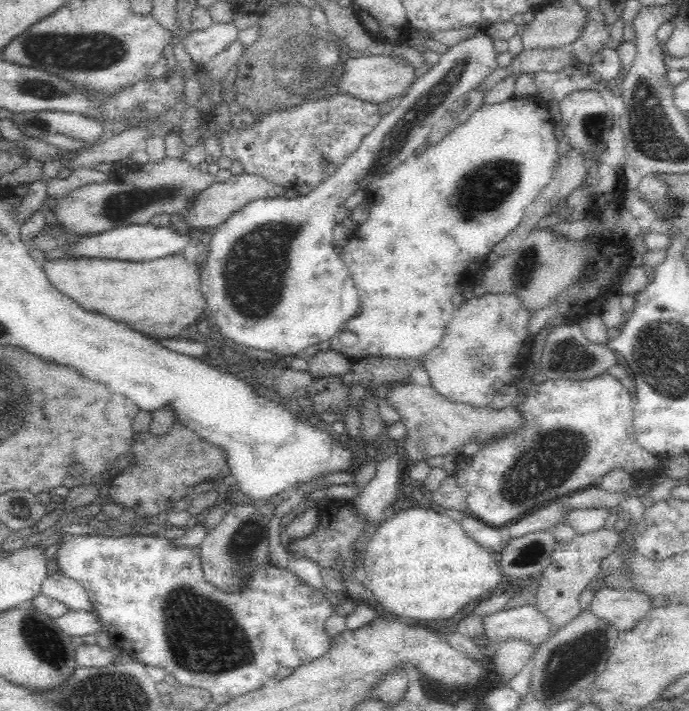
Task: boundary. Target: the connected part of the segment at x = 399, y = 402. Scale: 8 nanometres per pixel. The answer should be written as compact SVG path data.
M412 382L390 387L390 405L400 413L408 434L405 444L406 465L414 461L426 461L433 456L448 453L459 454L462 447L471 442L488 445L523 434L528 427L528 417L522 405L508 404L492 408L492 404L471 404L462 400L451 400L439 394L431 385L427 387Z

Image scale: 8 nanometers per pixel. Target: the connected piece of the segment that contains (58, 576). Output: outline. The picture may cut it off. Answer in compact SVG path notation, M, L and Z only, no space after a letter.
M60 569L46 577L41 586L41 594L66 603L76 611L93 611L85 588Z

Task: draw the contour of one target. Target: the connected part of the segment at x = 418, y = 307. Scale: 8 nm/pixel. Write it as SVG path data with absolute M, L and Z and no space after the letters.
M526 96L518 99L512 98L496 104L485 104L440 140L428 144L424 150L414 151L400 164L396 164L387 169L386 172L376 175L370 180L366 188L367 198L371 204L368 218L359 223L358 227L347 235L344 242L339 244L341 259L345 262L347 269L352 272L360 299L358 314L342 323L339 332L350 330L357 335L358 342L350 349L344 349L338 342L338 336L334 334L332 338L329 338L330 348L361 359L367 356L381 356L395 357L398 360L407 359L408 357L420 357L423 360L424 354L434 349L440 342L444 334L444 328L452 320L454 305L451 299L458 293L454 286L456 279L459 279L460 276L464 278L464 276L476 272L480 267L476 262L482 260L486 254L490 254L494 246L500 244L505 236L508 236L520 224L525 208L541 195L542 188L552 180L559 160L560 144L556 137L556 122L552 120L546 104L538 99Z

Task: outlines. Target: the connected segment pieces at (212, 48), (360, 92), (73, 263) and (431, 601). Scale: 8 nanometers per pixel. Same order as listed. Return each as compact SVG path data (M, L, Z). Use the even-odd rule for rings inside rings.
M236 20L213 22L208 28L190 32L183 44L192 60L208 62L212 56L238 39L239 32Z
M362 53L346 62L346 76L342 76L342 88L339 90L379 105L392 98L404 98L420 78L416 67L409 62L387 53L382 55Z
M184 250L143 261L80 259L63 260L48 258L43 264L50 282L60 292L76 299L86 308L98 309L116 319L128 319L134 328L154 338L177 338L184 328L193 328L200 316L209 313L208 301L202 291L200 276L204 268L196 258L184 255Z
M426 503L400 511L382 522L374 536L365 544L363 555L366 571L363 584L374 591L375 602L388 610L389 616L417 618L423 624L428 620L449 621L458 612L464 615L502 582L503 572L499 567L497 555L472 540L454 519L442 515L435 507Z

